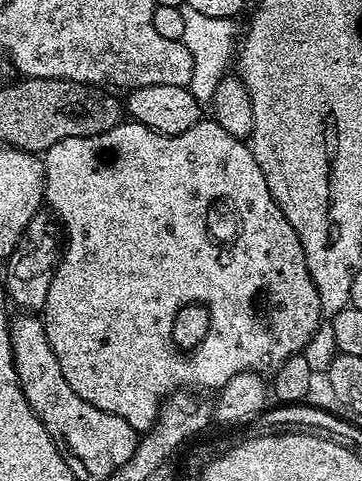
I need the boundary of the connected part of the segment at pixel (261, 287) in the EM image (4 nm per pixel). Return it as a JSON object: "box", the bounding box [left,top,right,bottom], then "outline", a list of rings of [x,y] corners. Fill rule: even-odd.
{"box":[43,118,323,434],"outline":[[[202,118],[191,130],[183,130],[178,136],[168,136],[153,132],[147,126],[136,122],[122,122],[103,134],[84,136],[83,138],[63,138],[55,142],[43,154],[45,161],[45,198],[54,216],[57,217],[67,243],[63,255],[53,274],[51,290],[47,290],[47,302],[43,309],[43,319],[47,338],[51,342],[51,350],[55,350],[55,358],[59,358],[59,366],[63,370],[63,378],[67,378],[67,386],[79,394],[91,406],[109,412],[127,421],[138,433],[145,434],[156,424],[163,411],[165,396],[172,394],[176,388],[181,390],[197,390],[193,388],[213,388],[220,390],[224,384],[231,382],[235,374],[250,370],[276,370],[287,358],[298,355],[313,340],[313,335],[323,324],[321,299],[317,293],[315,282],[307,268],[305,251],[283,210],[271,198],[271,190],[267,190],[267,178],[263,178],[263,170],[259,170],[250,145],[240,136],[227,134],[223,126],[219,126],[212,118]],[[263,295],[269,303],[265,312],[265,320],[257,313],[257,296]],[[188,304],[202,304],[209,311],[209,333],[205,335],[203,350],[192,353],[190,360],[180,360],[178,349],[173,342],[173,323],[175,314]]]}

